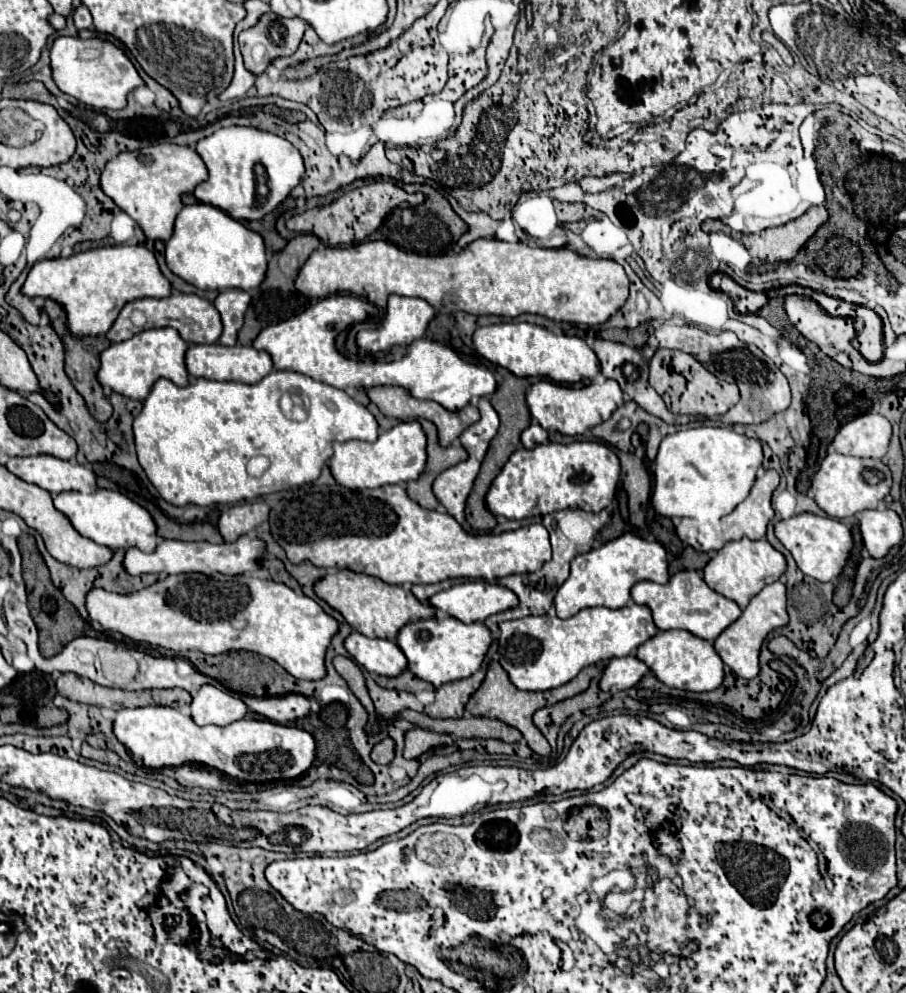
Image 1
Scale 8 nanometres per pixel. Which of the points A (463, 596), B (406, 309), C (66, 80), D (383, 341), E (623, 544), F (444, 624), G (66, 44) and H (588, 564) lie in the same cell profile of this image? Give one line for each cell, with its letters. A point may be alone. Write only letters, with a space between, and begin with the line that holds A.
A
B D
C G
E H
F

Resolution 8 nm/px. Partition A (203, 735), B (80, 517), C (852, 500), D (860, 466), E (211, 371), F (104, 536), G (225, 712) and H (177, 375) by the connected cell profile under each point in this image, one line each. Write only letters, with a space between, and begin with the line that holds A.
A
B F
C D
E
G
H

